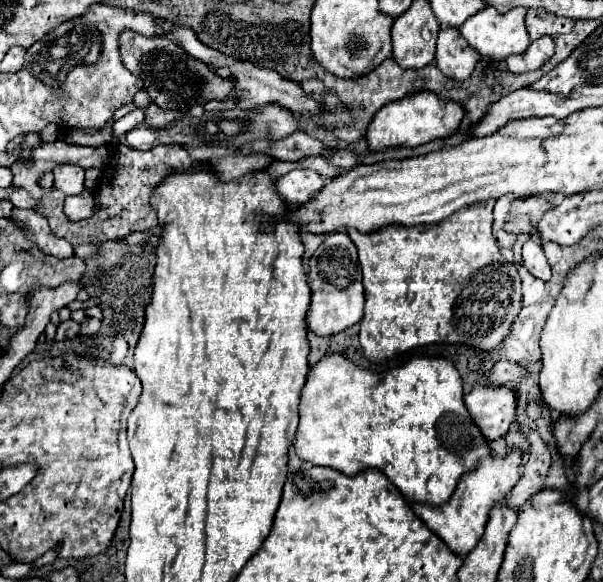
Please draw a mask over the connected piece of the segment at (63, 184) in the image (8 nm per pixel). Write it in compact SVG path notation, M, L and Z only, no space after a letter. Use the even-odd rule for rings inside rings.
M59 165L53 169L55 183L53 187L63 191L65 195L79 195L83 191L85 171L77 165Z

